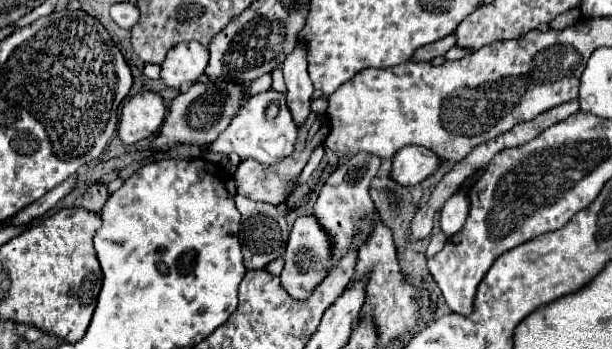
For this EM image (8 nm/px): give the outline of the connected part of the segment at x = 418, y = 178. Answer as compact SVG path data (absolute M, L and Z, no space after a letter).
M422 145L404 147L392 159L392 179L406 187L418 185L432 177L440 169L440 163L442 159Z

